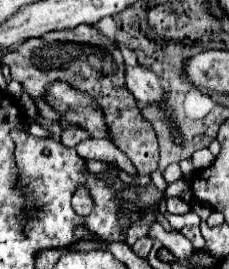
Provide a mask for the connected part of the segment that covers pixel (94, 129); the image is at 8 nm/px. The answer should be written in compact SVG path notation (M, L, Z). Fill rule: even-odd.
M63 80L49 84L45 92L45 102L59 114L63 130L75 126L85 130L91 138L113 140L101 106L87 92L71 88L71 84Z

